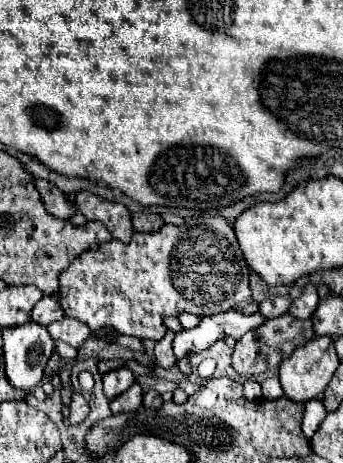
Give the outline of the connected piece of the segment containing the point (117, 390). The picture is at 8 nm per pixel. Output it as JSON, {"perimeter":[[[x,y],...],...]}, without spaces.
{"perimeter":[[[121,366],[117,370],[111,370],[107,374],[103,374],[103,390],[105,390],[105,396],[111,400],[119,394],[123,394],[131,384],[135,382],[135,376],[129,368]]]}

